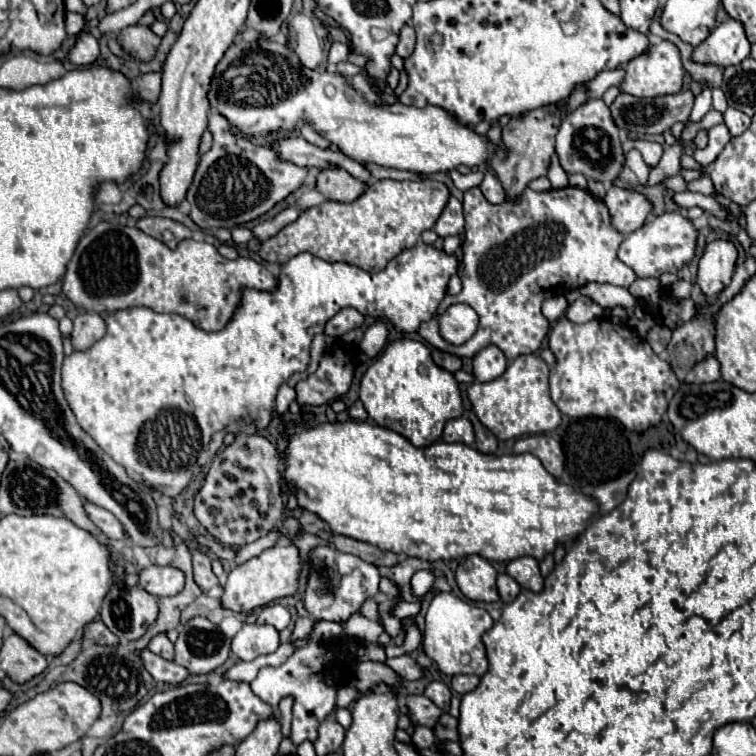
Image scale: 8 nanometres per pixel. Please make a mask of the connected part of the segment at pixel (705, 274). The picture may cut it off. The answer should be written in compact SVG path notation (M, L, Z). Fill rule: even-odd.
M713 240L707 244L697 272L697 284L707 298L715 298L729 282L735 270L737 248L727 240Z

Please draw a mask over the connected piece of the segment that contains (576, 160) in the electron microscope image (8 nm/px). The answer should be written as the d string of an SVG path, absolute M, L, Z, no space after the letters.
M601 98L589 100L563 118L557 134L557 156L567 174L583 174L587 180L595 182L613 182L619 176L625 166L625 154L619 140L619 128L613 122L609 106Z

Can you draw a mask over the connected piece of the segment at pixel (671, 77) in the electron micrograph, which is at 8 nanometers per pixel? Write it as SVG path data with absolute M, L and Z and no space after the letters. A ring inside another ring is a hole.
M661 40L659 44L651 44L641 56L635 56L633 60L629 60L625 66L625 72L627 74L623 80L623 92L629 92L631 96L637 96L637 98L677 94L683 88L685 70L681 64L681 54L679 54L679 48L669 40Z

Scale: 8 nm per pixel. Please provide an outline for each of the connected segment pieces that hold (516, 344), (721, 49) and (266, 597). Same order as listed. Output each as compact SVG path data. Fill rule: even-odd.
M475 186L465 192L463 198L465 210L465 240L463 240L463 272L461 282L463 290L457 296L445 296L439 312L447 310L453 304L469 304L479 314L479 328L471 340L461 346L449 344L439 334L437 318L423 322L419 326L419 334L437 350L451 352L461 358L473 358L479 350L493 344L497 346L507 362L513 362L521 354L533 354L543 344L550 326L541 311L543 300L557 294L567 294L569 290L581 288L589 282L609 282L613 286L627 288L635 282L635 272L617 258L617 248L623 240L621 232L617 232L609 220L609 212L605 212L605 204L595 200L587 190L581 188L559 188L547 192L535 192L525 188L519 200L505 200L501 204L491 204L483 196L483 192Z
M729 18L727 22L713 28L709 38L695 48L693 58L697 62L715 64L715 66L733 66L741 64L749 56L749 40L745 36L743 24Z
M277 542L275 546L263 550L259 556L251 558L243 566L237 566L229 572L227 582L223 586L221 604L233 612L251 612L277 598L293 596L299 590L299 572L301 556L297 546L293 546L291 542Z

